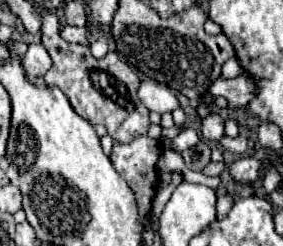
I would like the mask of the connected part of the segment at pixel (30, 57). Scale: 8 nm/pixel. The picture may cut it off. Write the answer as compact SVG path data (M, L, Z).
M29 44L23 56L23 68L29 76L43 76L51 68L51 58L43 44Z

